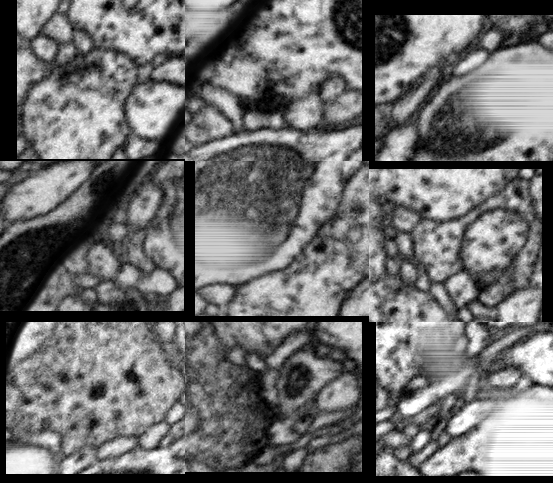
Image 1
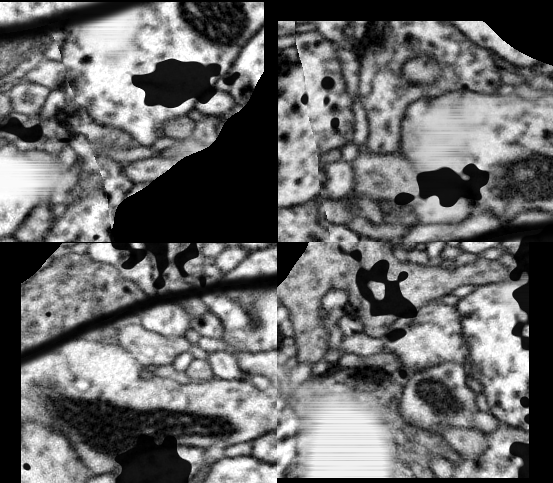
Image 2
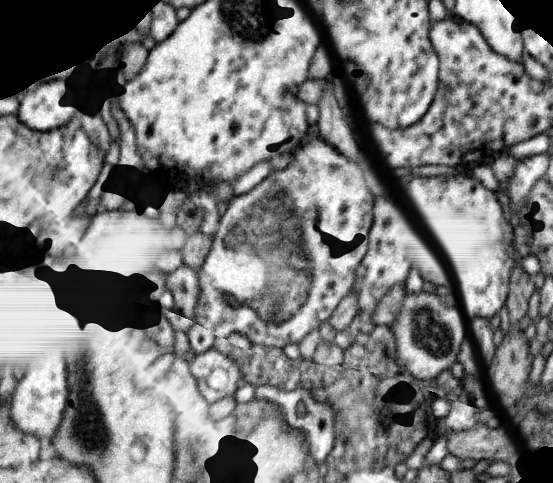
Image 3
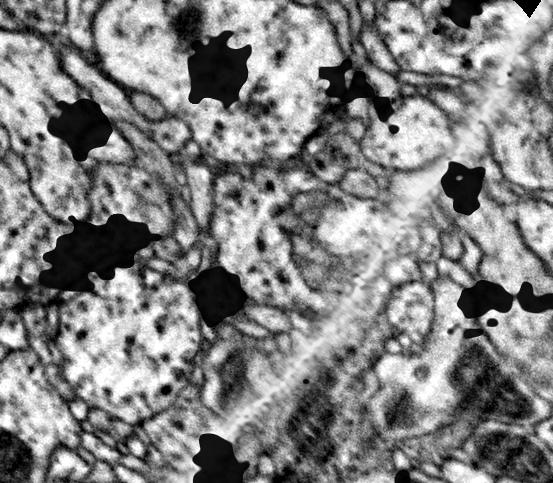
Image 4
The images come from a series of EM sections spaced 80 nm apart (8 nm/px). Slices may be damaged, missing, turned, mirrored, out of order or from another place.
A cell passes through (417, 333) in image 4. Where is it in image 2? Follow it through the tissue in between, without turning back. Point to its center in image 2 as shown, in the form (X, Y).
(162, 317)

